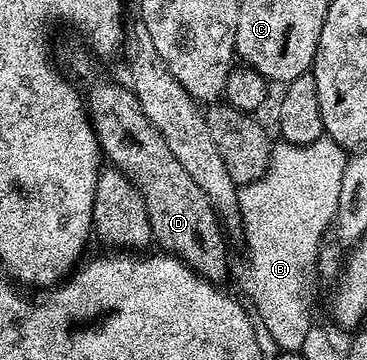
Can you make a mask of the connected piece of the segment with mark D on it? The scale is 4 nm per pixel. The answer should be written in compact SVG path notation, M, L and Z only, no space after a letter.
M128 86L122 91L94 91L89 87L88 92L93 95L93 111L97 111L97 115L113 111L113 123L109 123L109 131L105 131L105 144L101 149L108 162L110 159L113 162L110 164L122 171L133 182L135 189L139 189L143 205L147 205L152 242L158 243L162 252L172 253L202 279L224 284L224 279L229 275L229 255L225 252L219 215L209 203L204 190L199 189L191 179L191 174L183 169L178 158L171 153L167 141L141 111Z

